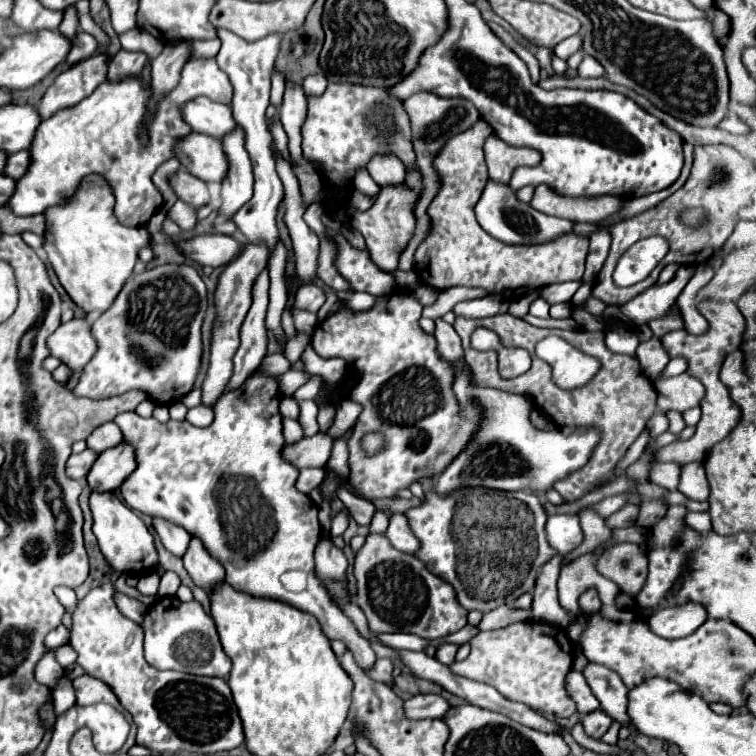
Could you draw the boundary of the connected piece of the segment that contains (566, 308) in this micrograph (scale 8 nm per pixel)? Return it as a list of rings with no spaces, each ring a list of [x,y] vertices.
[[[572,302],[560,303],[550,307],[549,314],[553,318],[564,319],[572,315]]]

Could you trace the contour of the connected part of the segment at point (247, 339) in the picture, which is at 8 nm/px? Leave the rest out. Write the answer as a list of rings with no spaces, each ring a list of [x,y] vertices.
[[[264,270],[254,284],[254,304],[242,326],[242,342],[234,354],[234,374],[230,380],[230,388],[234,390],[246,376],[260,366],[268,350],[268,328],[266,328],[266,308],[268,308],[268,270]]]

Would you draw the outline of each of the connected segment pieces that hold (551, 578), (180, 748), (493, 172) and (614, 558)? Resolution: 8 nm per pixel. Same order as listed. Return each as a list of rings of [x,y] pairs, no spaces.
[[[560,554],[552,556],[542,566],[542,572],[536,578],[532,612],[534,612],[534,620],[538,620],[538,622],[566,628],[570,624],[570,614],[566,610],[562,610],[562,606],[558,604],[558,592],[556,592],[556,580],[560,574],[560,566],[562,566]]]
[[[102,584],[90,590],[76,606],[76,614],[72,614],[74,626],[70,636],[70,646],[78,652],[78,664],[94,678],[110,684],[112,692],[118,696],[120,704],[132,714],[134,724],[138,726],[136,742],[150,748],[152,752],[194,752],[194,754],[216,754],[224,750],[232,750],[244,742],[242,720],[238,716],[236,704],[232,702],[232,692],[226,680],[222,678],[206,678],[206,676],[192,676],[174,670],[160,672],[152,668],[142,654],[142,628],[140,624],[122,616],[112,600],[114,586]]]
[[[490,136],[490,154],[496,154],[494,158],[486,160],[490,170],[490,180],[498,184],[508,184],[514,168],[518,166],[538,166],[540,164],[540,152],[534,148],[514,148],[506,142],[498,140],[496,136]]]
[[[624,542],[604,550],[598,560],[598,572],[614,580],[634,600],[648,578],[648,560],[638,544]]]

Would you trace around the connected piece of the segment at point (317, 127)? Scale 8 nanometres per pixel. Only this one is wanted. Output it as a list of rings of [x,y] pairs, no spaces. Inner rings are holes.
[[[328,84],[322,96],[308,96],[308,112],[302,124],[302,150],[304,156],[320,164],[320,176],[328,196],[322,202],[324,212],[334,214],[344,206],[344,200],[352,192],[356,170],[376,154],[394,154],[402,160],[406,170],[416,170],[416,152],[410,142],[412,126],[410,116],[404,110],[402,100],[388,94],[388,88],[370,88],[360,84]]]

